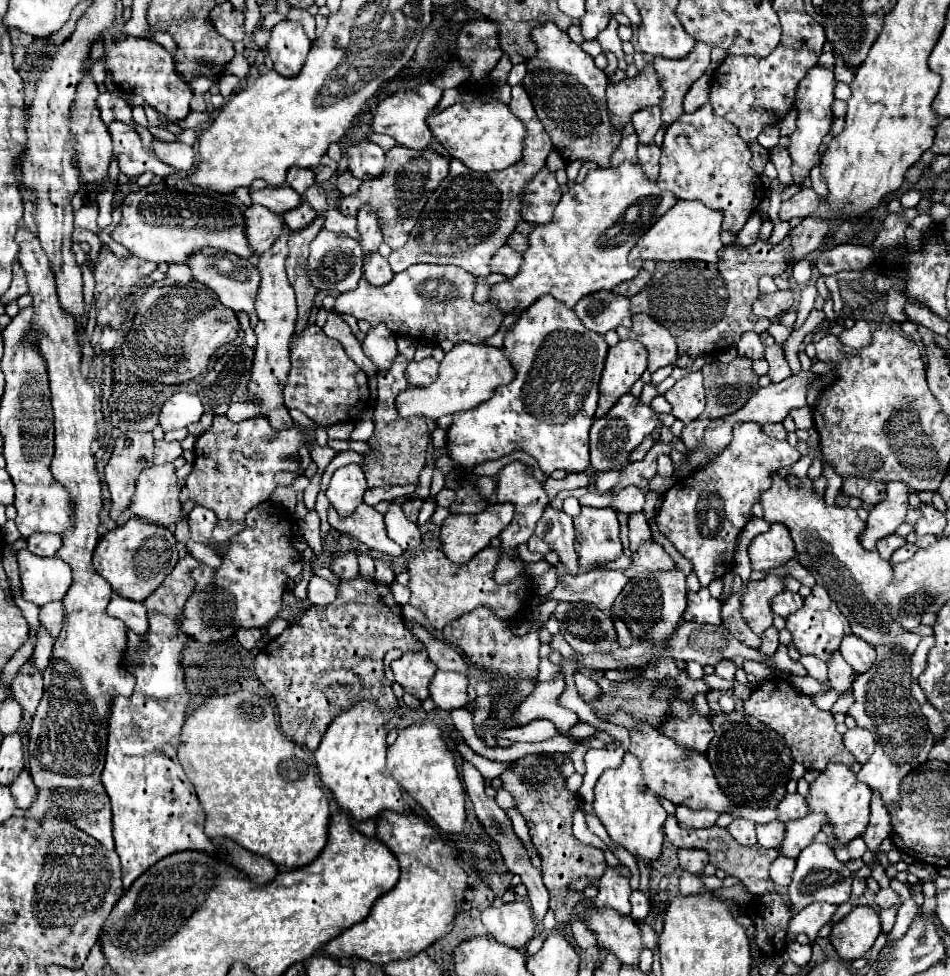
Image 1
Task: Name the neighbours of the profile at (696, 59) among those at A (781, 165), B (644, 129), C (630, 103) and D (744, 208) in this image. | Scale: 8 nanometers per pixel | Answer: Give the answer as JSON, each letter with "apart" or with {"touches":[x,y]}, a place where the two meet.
{"A":"apart","B":{"touches":[661,113]},"C":{"touches":[658,81]},"D":{"touches":[676,119]}}

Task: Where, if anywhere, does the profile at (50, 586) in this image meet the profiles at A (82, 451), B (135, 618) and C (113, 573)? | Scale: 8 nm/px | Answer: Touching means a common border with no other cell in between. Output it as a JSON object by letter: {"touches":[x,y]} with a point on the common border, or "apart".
{"A":{"touches":[70,570]},"B":"apart","C":"apart"}

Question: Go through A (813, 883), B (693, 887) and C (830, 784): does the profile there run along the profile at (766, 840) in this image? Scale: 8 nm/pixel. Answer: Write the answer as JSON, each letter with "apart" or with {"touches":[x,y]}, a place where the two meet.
{"A":"apart","B":"apart","C":"apart"}

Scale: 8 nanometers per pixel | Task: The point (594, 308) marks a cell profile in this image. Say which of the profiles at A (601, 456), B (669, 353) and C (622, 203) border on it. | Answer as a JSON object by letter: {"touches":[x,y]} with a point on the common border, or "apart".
{"A":"apart","B":{"touches":[627,326]},"C":{"touches":[592,293]}}

